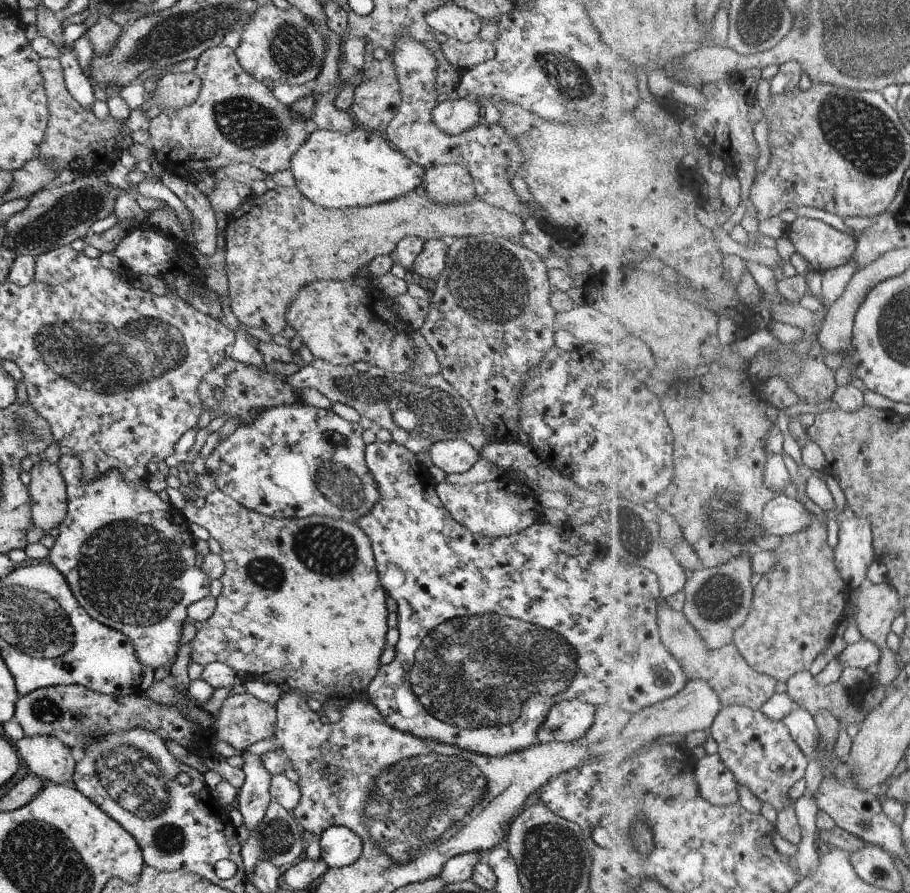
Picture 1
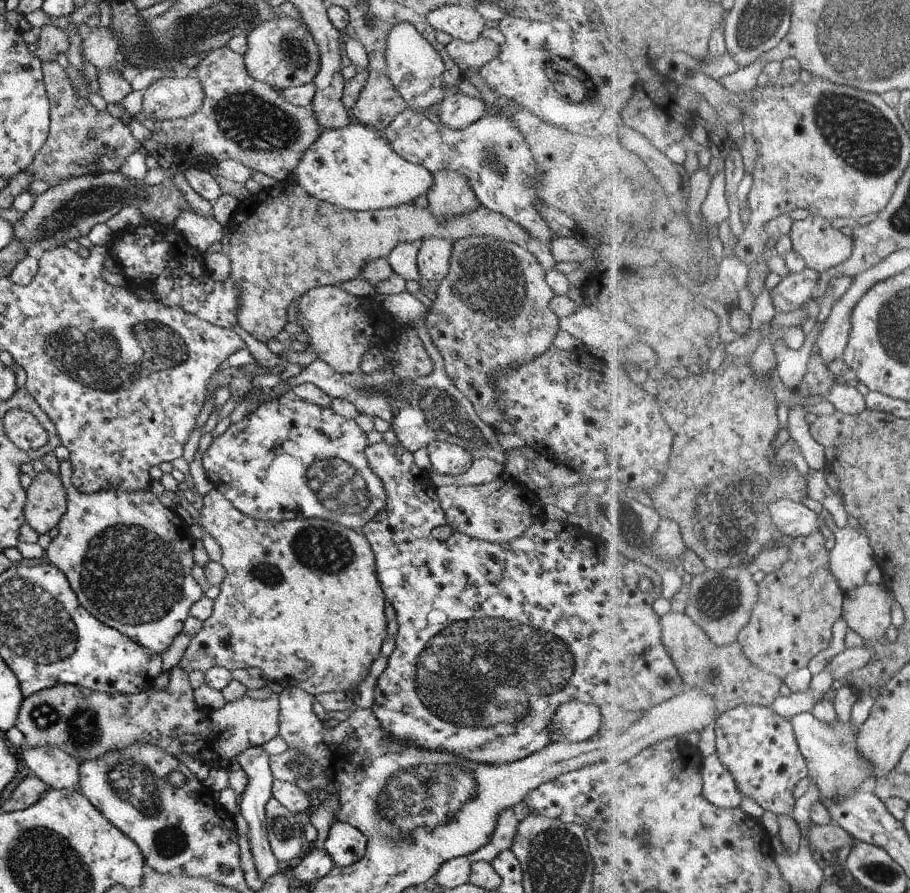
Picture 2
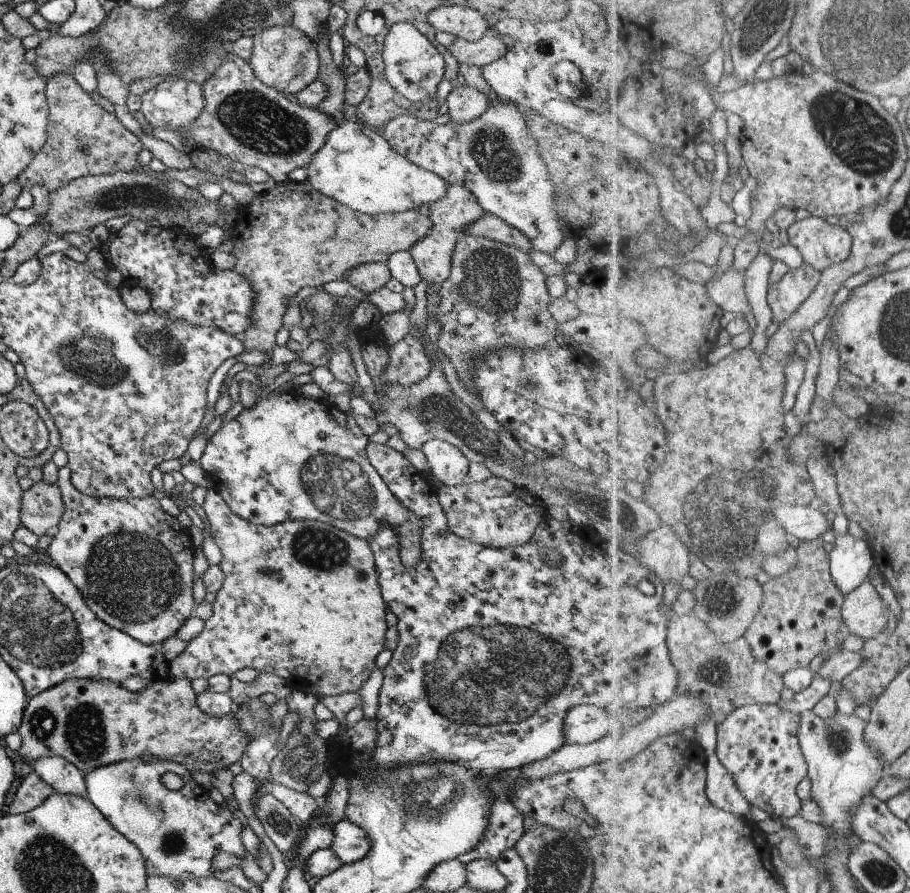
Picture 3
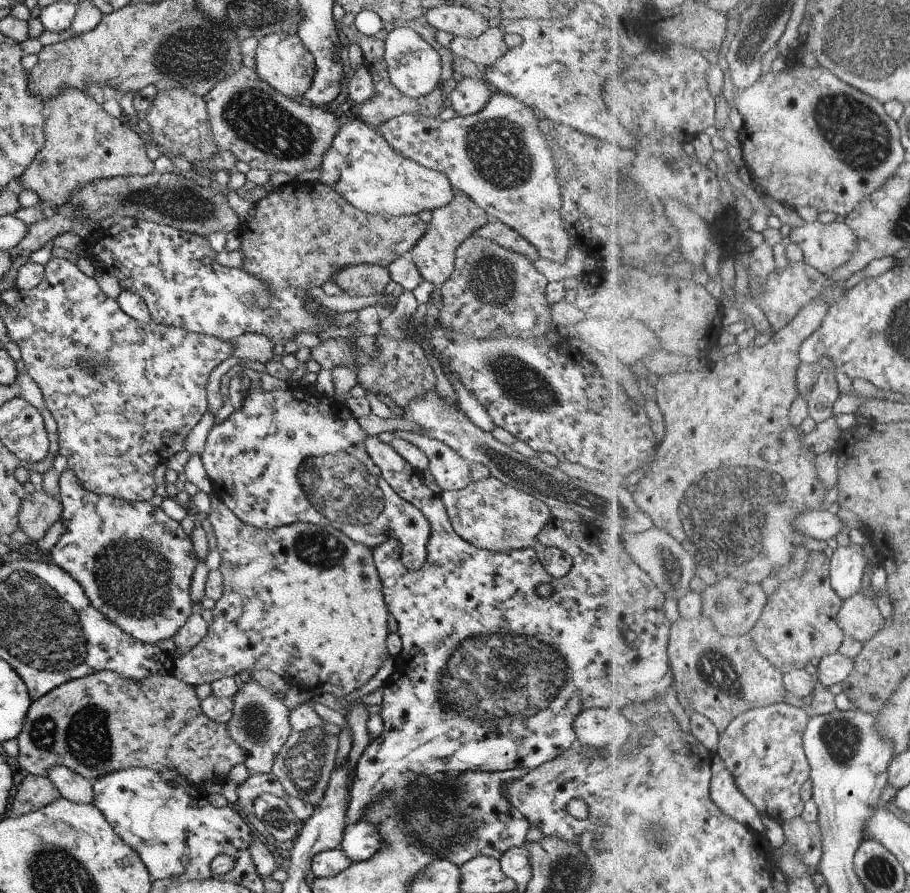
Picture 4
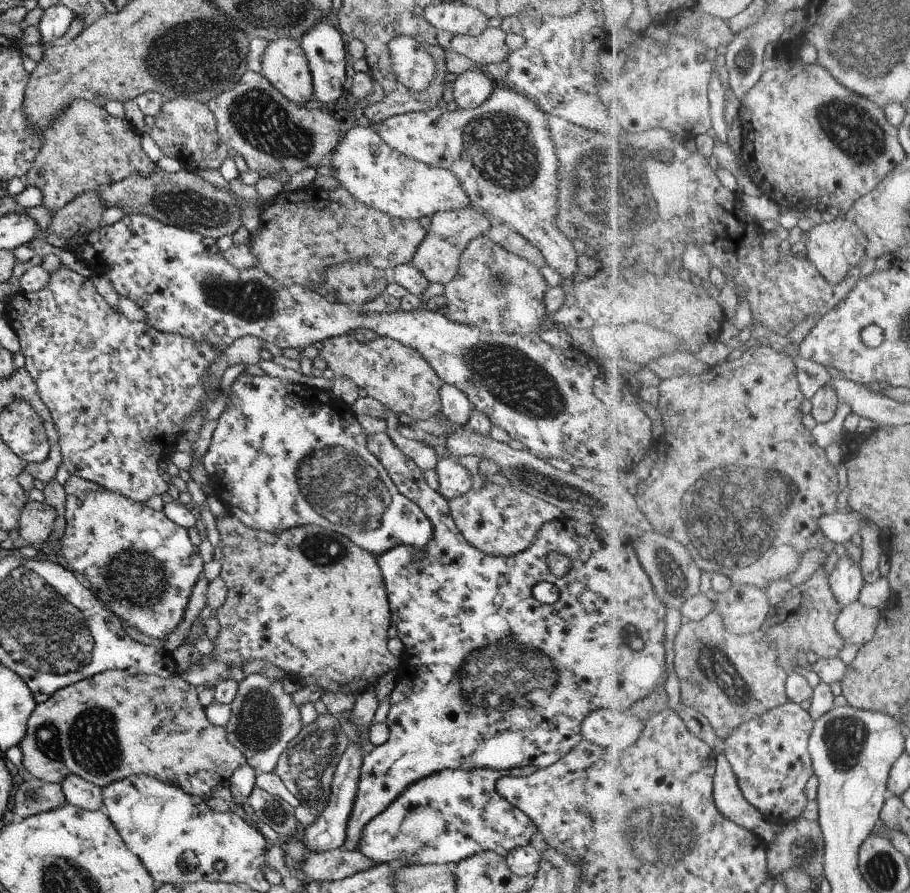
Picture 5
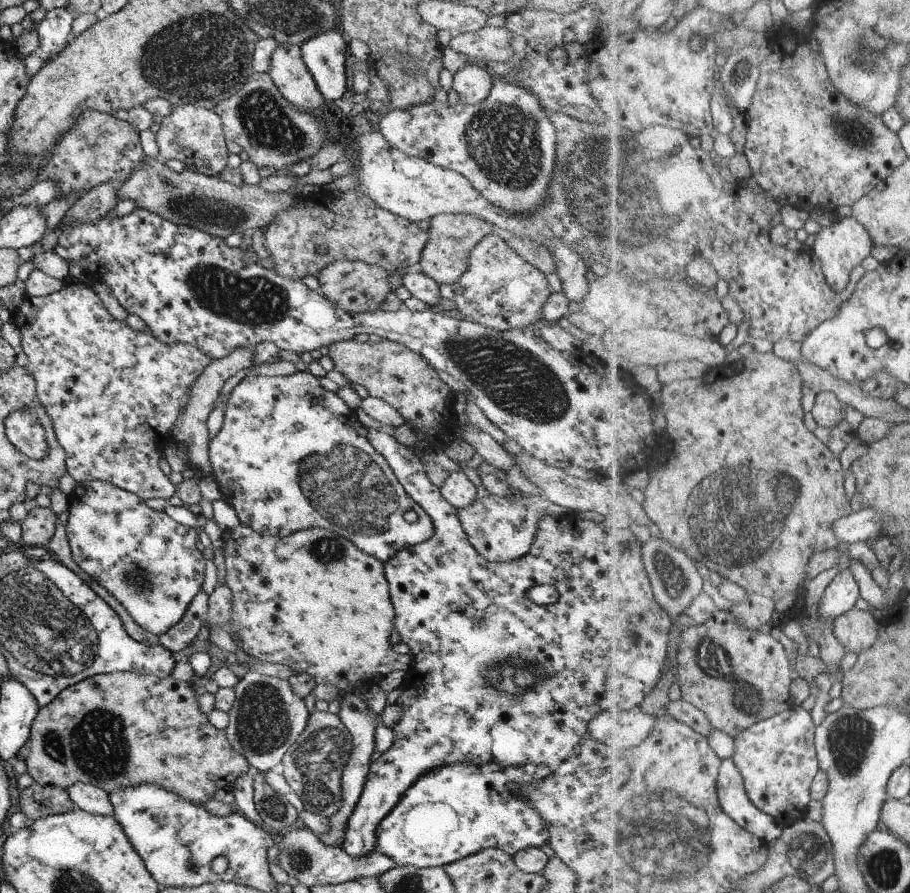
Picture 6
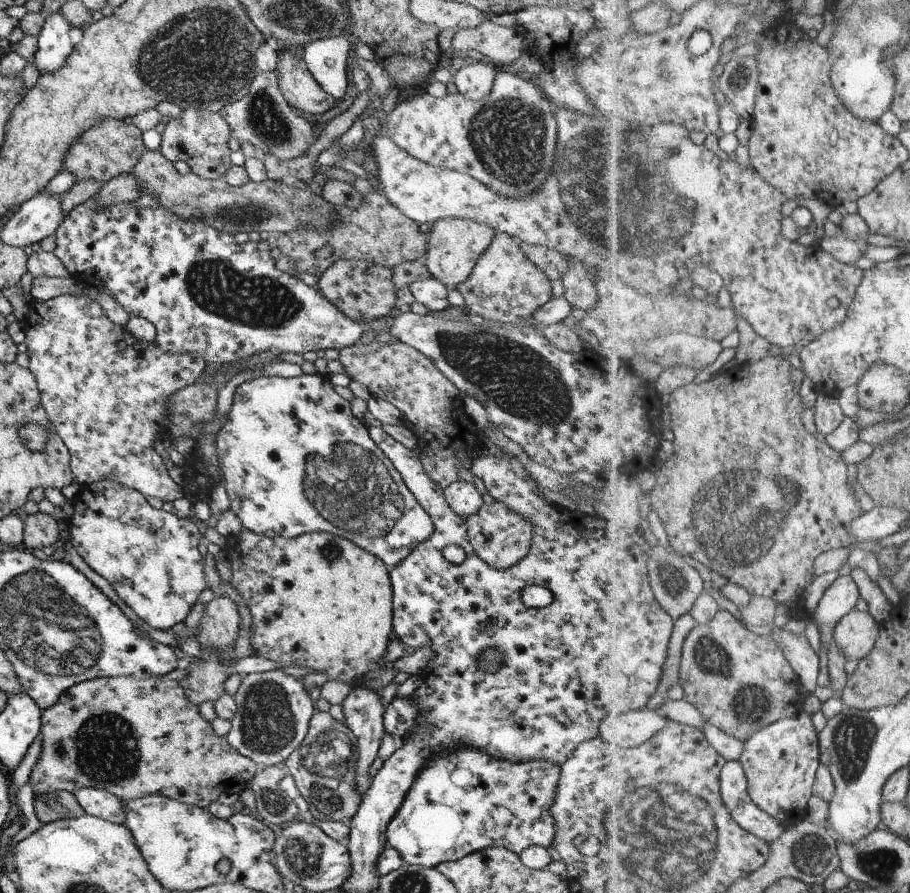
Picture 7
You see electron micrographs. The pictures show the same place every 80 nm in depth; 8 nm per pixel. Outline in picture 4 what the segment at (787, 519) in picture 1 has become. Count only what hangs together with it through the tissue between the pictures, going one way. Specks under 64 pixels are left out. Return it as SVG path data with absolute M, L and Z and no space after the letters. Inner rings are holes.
M807 511L801 515L796 515L796 525L807 536L817 540L831 540L837 538L845 528L849 526L837 516L828 511Z

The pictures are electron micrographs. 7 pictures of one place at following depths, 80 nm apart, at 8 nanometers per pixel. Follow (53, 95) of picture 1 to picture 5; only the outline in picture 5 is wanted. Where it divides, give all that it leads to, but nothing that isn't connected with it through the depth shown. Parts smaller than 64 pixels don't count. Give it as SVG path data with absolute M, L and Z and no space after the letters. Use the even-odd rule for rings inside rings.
M77 99L44 130L25 183L39 188L41 206L55 212L81 193L119 182L133 173L147 175L155 164L143 153L139 137L125 119L113 118L103 107Z

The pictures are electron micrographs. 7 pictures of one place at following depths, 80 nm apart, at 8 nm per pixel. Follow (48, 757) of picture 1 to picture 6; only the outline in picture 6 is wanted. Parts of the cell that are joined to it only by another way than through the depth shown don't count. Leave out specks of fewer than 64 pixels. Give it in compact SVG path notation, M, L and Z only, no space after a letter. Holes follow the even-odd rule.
M76 782L65 789L75 808L101 816L113 817L109 795L101 788Z

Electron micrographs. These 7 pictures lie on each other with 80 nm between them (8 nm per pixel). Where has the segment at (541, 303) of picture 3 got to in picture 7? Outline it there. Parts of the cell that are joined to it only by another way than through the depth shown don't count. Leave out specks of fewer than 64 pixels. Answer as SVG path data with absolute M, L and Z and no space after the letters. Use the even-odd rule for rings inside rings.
M495 232L471 274L457 286L465 301L464 317L486 324L526 324L530 314L551 299L551 285L544 272L521 250L521 242L507 233Z

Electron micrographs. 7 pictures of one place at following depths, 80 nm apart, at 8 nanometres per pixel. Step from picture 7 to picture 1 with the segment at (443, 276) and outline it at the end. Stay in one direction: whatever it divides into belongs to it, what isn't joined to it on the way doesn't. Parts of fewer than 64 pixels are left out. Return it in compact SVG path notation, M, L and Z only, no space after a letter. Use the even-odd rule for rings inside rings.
M459 165L429 167L422 180L430 206L459 206L477 198L470 174ZM425 239L422 242L421 252L414 258L412 272L421 278L437 279L444 271L447 241L442 239Z

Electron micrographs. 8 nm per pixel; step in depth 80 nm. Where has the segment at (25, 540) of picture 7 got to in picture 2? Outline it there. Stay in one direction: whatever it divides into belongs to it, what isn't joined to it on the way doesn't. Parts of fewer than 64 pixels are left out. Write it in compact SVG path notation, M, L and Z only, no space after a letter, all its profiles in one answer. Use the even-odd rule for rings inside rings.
M47 470L31 476L32 481L26 488L26 499L22 508L24 522L38 535L49 533L64 515L65 489L60 478Z

